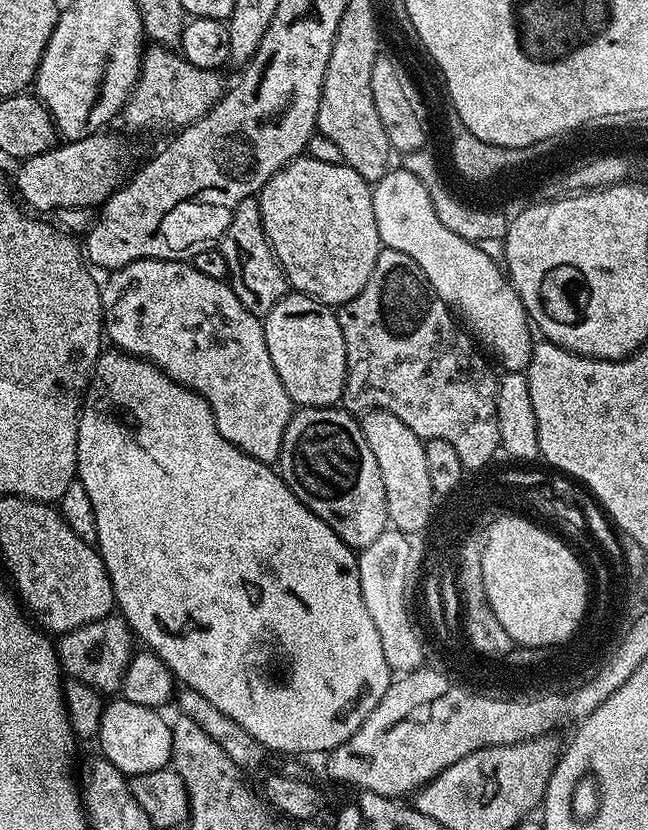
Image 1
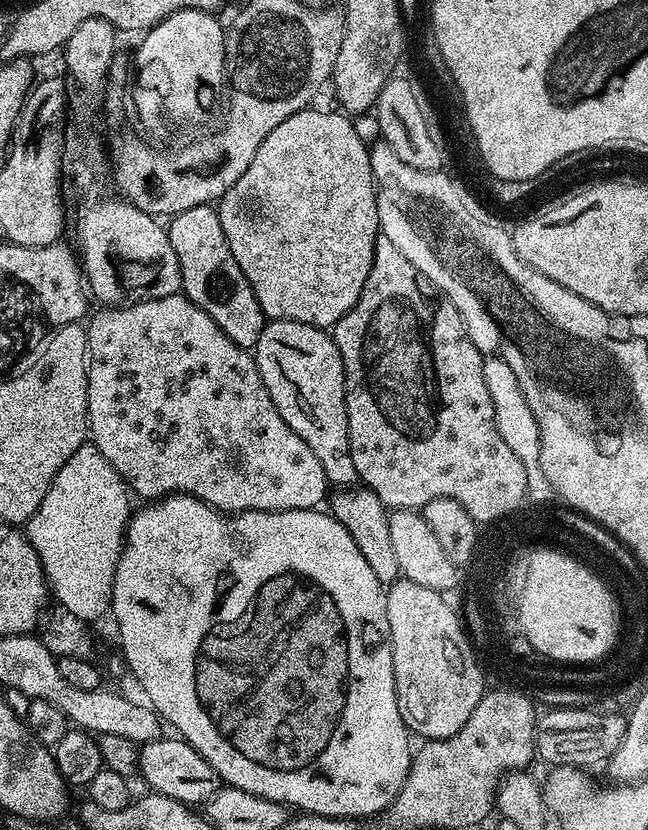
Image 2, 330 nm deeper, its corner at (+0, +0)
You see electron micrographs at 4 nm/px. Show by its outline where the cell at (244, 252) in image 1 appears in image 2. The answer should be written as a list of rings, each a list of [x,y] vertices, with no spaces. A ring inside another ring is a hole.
[[[210,204],[182,210],[182,214],[171,217],[167,230],[170,246],[174,246],[174,254],[178,254],[183,295],[206,310],[230,342],[240,348],[255,349],[258,338],[262,338],[266,317],[262,306],[258,306],[258,298],[254,298],[250,282],[246,282],[246,274],[242,274],[242,266],[238,266],[234,254],[230,254],[230,242],[226,242],[222,231],[219,211]]]

